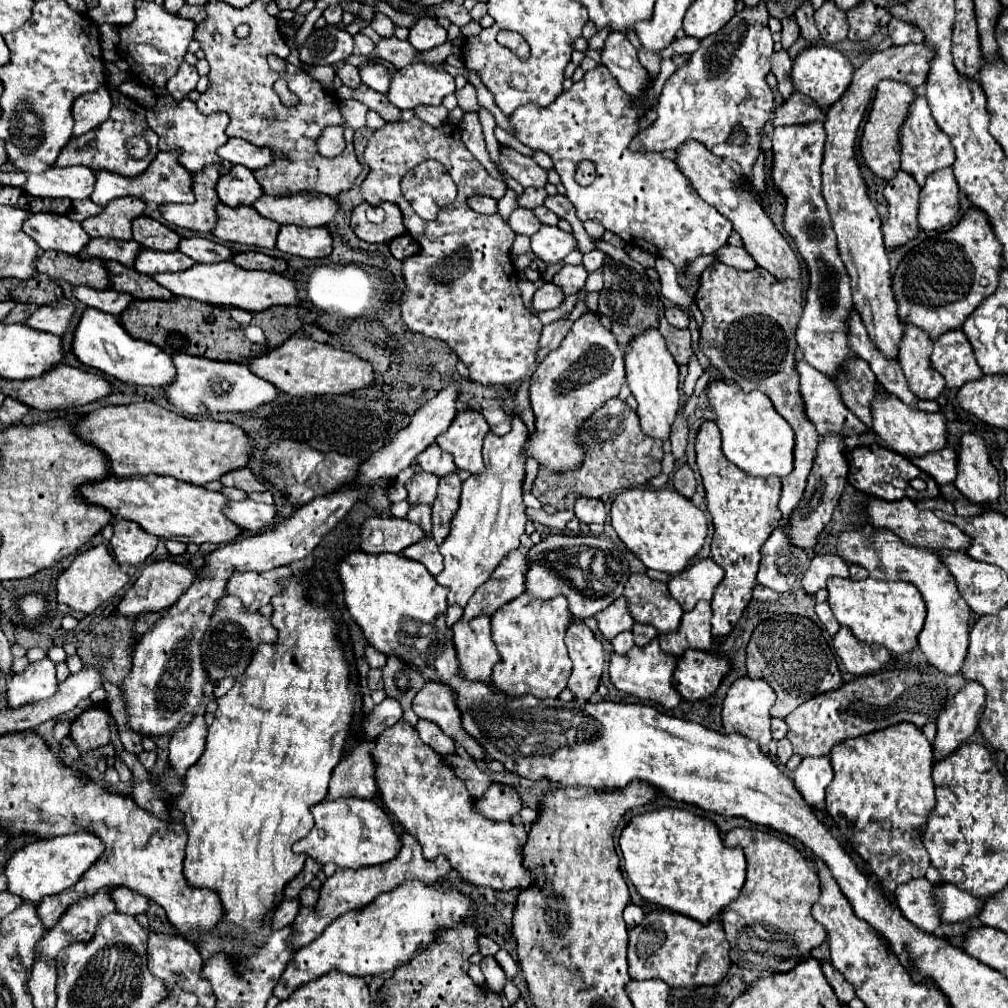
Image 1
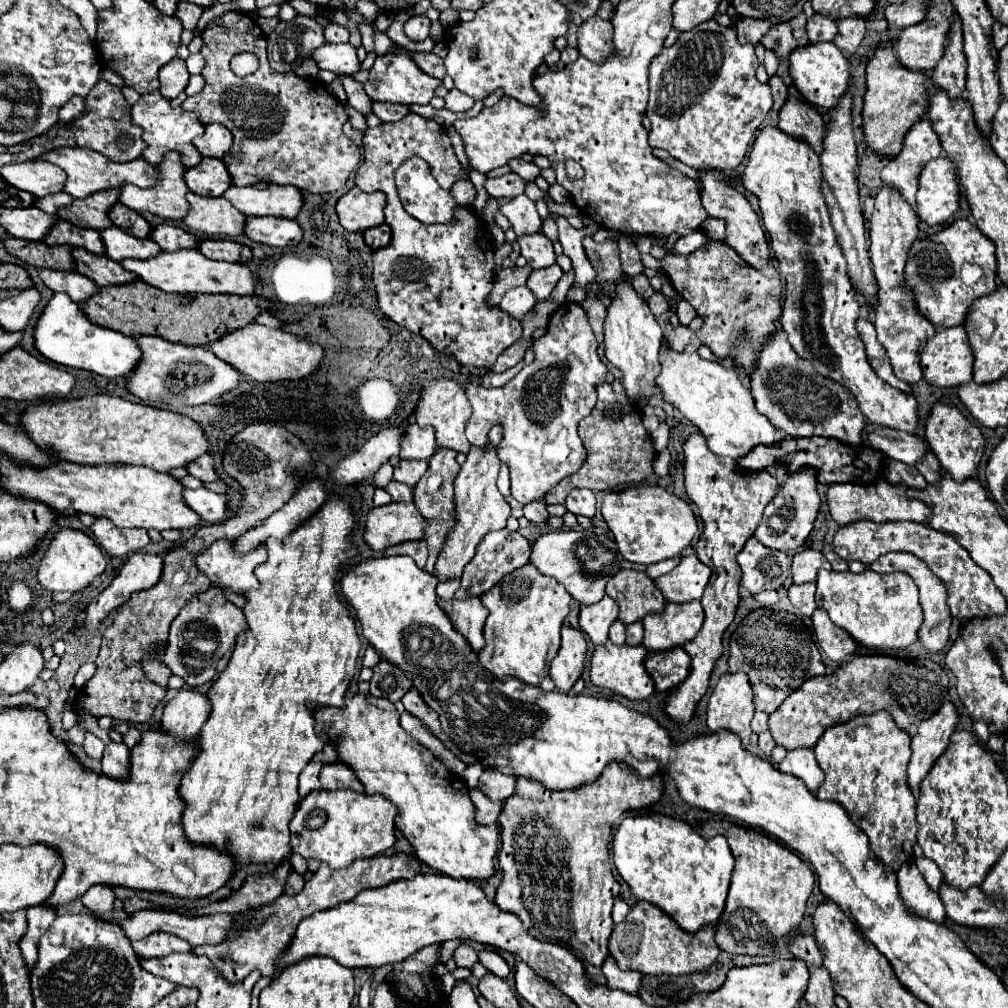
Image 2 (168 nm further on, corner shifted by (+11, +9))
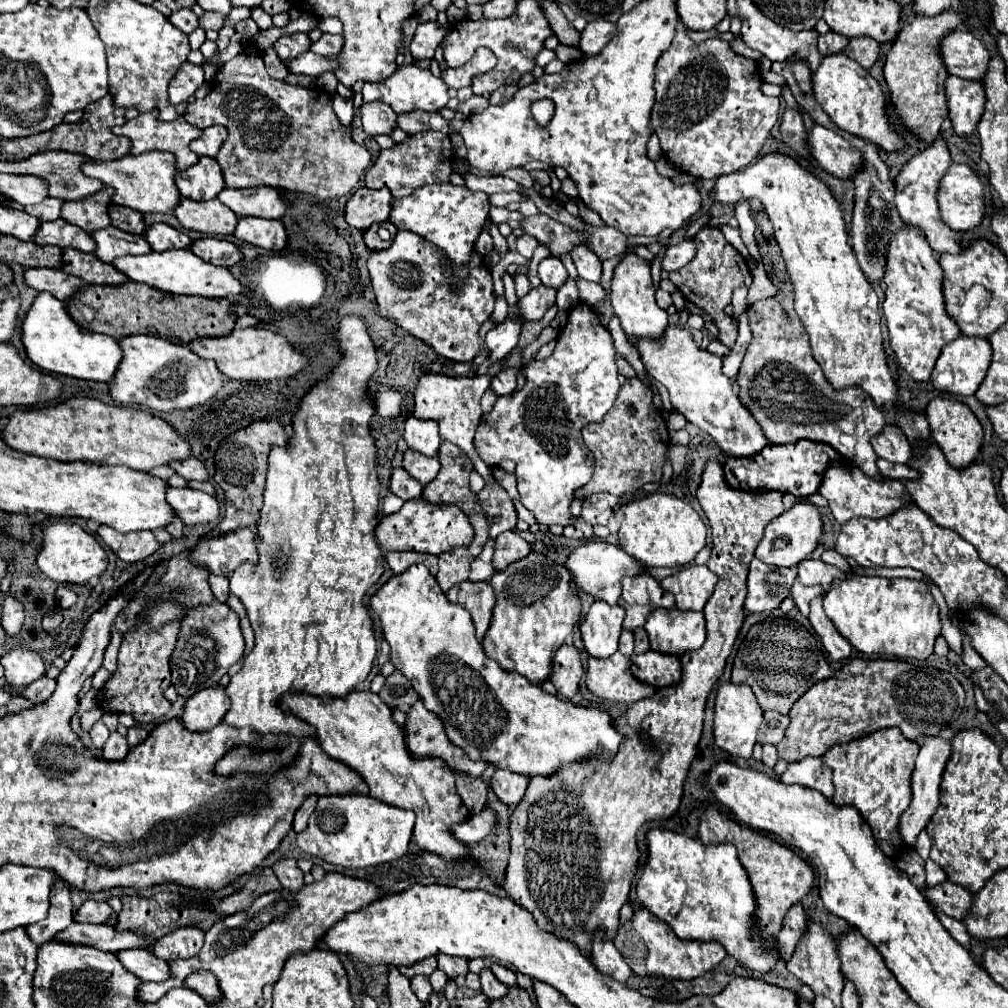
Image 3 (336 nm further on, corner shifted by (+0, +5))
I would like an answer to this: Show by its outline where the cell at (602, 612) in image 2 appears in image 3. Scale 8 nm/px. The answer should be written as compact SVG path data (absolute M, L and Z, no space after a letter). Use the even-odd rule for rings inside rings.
M595 601L581 625L581 637L591 657L611 657L617 651L617 641L623 629L625 609L621 605L607 605Z

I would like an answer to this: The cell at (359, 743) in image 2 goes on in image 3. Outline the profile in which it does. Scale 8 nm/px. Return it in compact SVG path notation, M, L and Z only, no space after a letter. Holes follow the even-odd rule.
M353 691L347 697L311 697L301 693L285 693L279 701L285 711L299 715L317 729L321 749L357 771L369 785L369 795L417 813L413 827L413 841L419 849L439 855L445 865L457 865L465 873L473 873L477 861L471 849L457 841L451 833L453 825L469 821L469 809L455 789L455 775L451 767L437 757L415 759L405 745L405 731L395 723L393 711L371 691Z

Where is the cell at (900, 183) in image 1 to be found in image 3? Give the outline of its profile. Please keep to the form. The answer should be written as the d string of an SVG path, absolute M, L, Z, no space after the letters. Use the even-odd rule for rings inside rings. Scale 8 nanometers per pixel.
M903 225L887 245L885 263L885 301L883 315L889 329L889 339L897 363L915 381L929 381L941 347L959 337L959 327L945 311L941 279L943 271L939 267L939 257L927 243L923 231L915 225Z

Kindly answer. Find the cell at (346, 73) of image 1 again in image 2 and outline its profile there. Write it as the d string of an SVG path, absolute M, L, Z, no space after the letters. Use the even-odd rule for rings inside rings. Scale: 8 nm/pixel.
M344 75L344 77L340 77L340 79L342 79L342 83L344 83L344 89L346 89L346 95L348 95L348 103L350 103L350 107L354 107L356 111L360 111L362 115L372 113L372 99L364 93L362 83L354 81L354 79L348 77L348 75Z

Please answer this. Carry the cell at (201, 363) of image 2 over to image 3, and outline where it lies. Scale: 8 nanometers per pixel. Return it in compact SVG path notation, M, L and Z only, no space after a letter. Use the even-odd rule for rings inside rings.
M131 335L121 339L123 361L111 381L111 395L123 405L139 403L155 411L191 409L213 399L227 379L215 361L195 355L189 347L175 345L153 335Z

